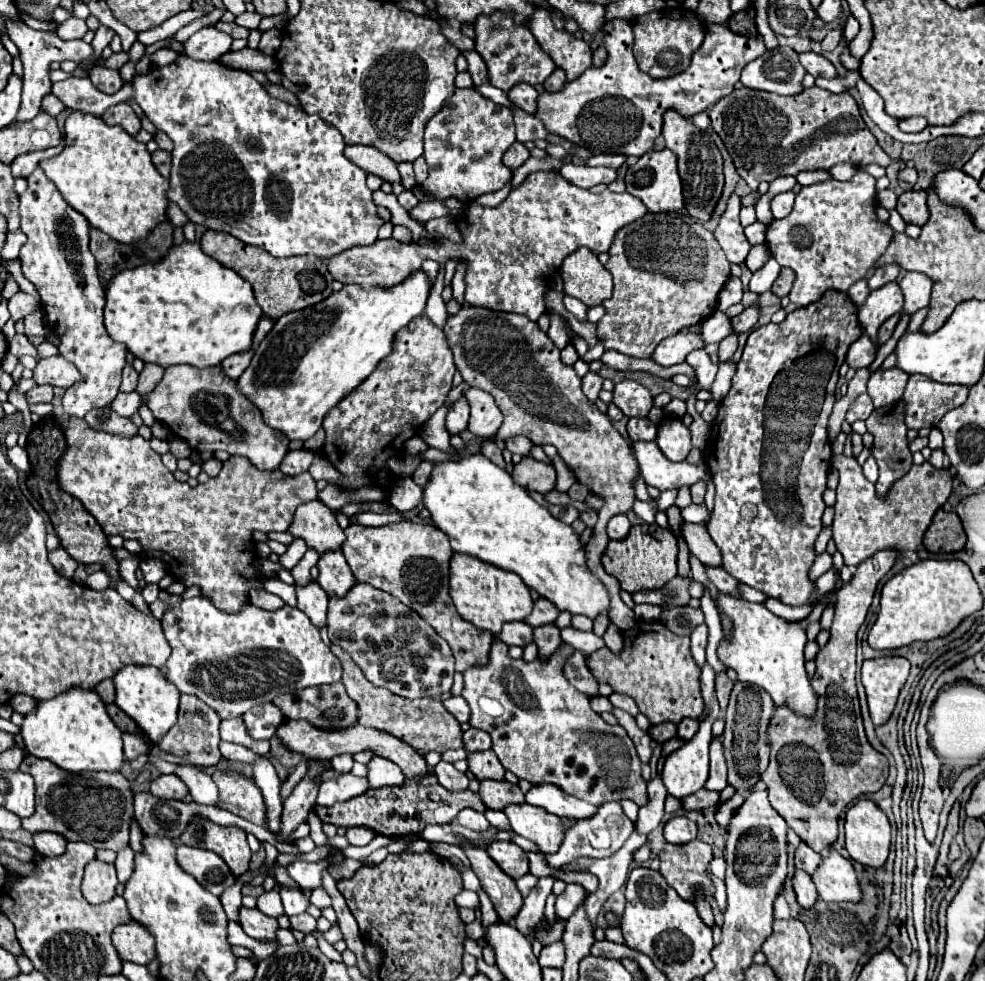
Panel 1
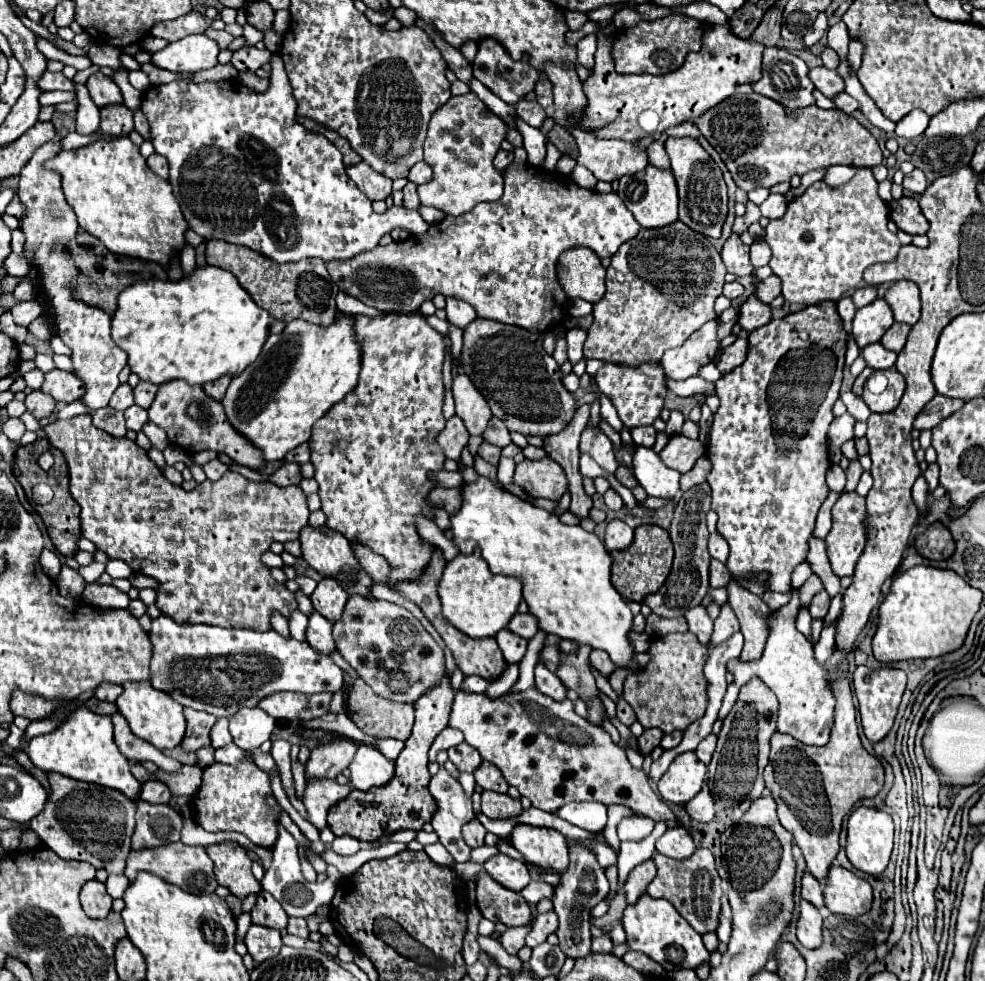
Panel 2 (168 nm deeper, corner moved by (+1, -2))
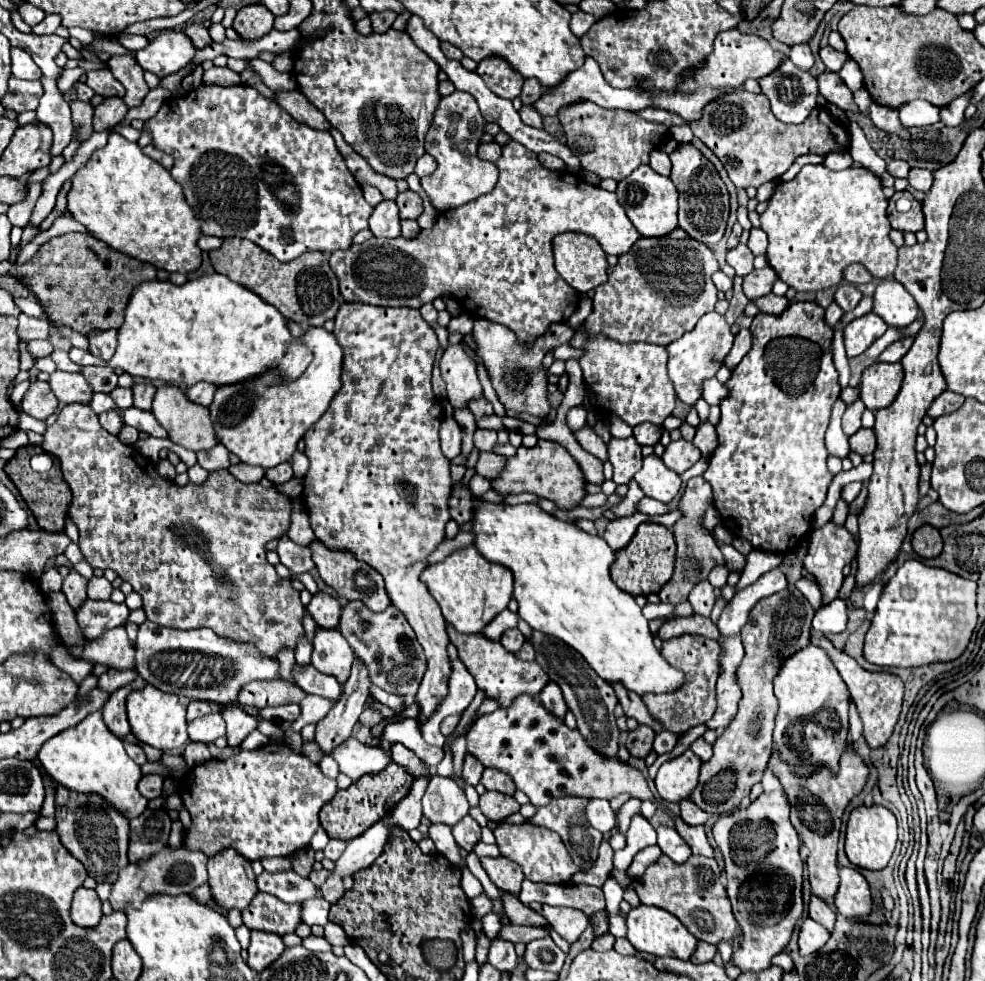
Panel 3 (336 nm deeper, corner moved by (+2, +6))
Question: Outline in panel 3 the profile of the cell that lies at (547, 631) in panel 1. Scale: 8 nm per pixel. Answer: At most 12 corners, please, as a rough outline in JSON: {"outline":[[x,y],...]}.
{"outline":[[556,683],[540,693],[538,699],[546,711],[564,719],[566,703]]}

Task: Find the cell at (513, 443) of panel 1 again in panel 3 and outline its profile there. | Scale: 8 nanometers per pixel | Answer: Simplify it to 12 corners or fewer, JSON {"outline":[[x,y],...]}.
{"outline":[[486,397],[468,401],[476,419],[492,415],[494,409]]}

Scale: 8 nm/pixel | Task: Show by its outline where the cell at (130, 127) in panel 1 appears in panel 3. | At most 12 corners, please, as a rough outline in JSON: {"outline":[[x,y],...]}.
{"outline":[[104,99],[94,111],[94,131],[122,123],[128,107],[122,99]]}

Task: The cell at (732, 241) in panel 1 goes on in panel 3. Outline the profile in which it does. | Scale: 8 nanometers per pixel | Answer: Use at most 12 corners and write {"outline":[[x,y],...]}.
{"outline":[[746,245],[728,251],[726,261],[736,275],[748,275],[754,255]]}

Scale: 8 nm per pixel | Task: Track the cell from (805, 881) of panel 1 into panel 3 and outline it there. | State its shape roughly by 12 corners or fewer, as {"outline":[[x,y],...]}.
{"outline":[[806,919],[800,929],[800,955],[812,955],[830,939],[828,931]]}

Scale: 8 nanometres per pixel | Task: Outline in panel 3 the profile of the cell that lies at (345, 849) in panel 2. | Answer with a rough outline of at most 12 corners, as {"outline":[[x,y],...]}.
{"outline":[[332,839],[324,849],[324,857],[338,861],[344,841]]}

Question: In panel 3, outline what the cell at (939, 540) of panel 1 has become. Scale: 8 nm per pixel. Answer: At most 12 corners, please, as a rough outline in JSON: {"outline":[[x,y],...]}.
{"outline":[[922,525],[912,537],[920,557],[942,551],[942,537],[932,525]]}

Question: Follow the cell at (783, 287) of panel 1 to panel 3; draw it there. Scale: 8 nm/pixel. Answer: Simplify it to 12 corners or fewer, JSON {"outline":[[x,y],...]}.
{"outline":[[772,267],[744,277],[744,295],[756,301],[772,291]]}

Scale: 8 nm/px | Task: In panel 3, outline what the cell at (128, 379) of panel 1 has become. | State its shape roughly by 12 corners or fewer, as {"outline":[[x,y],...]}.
{"outline":[[116,387],[110,397],[120,409],[132,407],[132,389]]}

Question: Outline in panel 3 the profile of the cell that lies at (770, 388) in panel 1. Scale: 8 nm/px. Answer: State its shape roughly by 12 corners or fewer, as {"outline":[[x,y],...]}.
{"outline":[[816,303],[758,313],[704,479],[732,535],[788,553],[832,473]]}

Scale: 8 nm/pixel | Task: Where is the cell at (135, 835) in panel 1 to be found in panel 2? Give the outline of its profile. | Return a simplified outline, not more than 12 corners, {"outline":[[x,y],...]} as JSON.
{"outline":[[181,841],[131,851],[125,875],[153,871],[195,895],[217,889],[203,847]]}

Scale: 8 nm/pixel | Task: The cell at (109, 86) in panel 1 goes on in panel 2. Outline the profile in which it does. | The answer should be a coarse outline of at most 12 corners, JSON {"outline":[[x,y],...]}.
{"outline":[[99,73],[87,79],[97,107],[123,103],[117,83]]}

